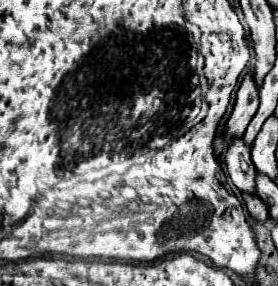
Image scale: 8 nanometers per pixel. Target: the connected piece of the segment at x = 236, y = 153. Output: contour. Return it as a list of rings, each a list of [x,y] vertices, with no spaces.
[[[242,136],[234,138],[234,142],[228,144],[224,160],[232,182],[244,192],[254,192],[254,166],[250,160],[250,144],[246,144]]]

